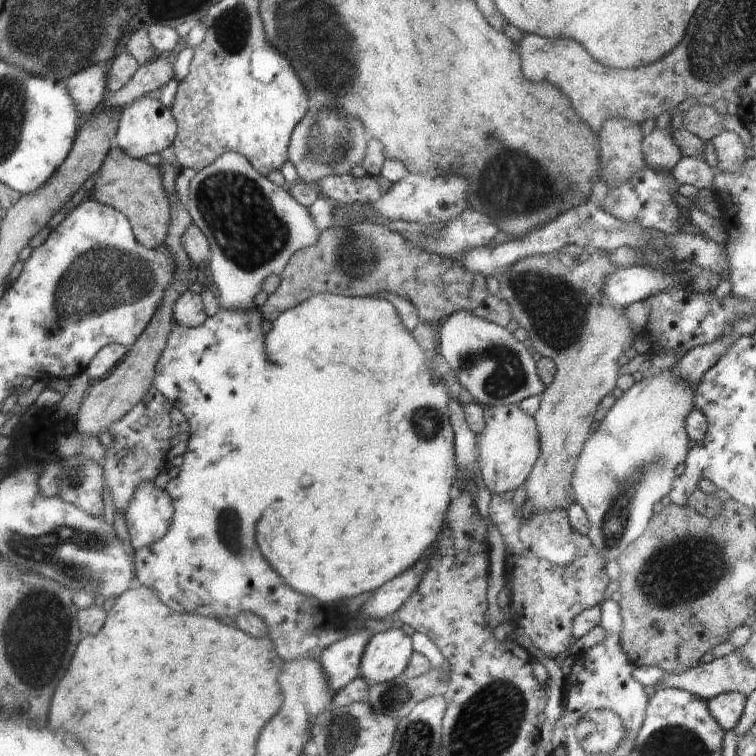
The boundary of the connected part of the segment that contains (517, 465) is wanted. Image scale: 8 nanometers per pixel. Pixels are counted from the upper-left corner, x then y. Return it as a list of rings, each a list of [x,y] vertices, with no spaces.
[[[518,405],[483,406],[483,420],[485,428],[475,436],[478,474],[482,476],[485,486],[493,496],[502,496],[505,492],[516,490],[524,485],[536,465],[540,455],[538,430],[535,419],[522,412]]]

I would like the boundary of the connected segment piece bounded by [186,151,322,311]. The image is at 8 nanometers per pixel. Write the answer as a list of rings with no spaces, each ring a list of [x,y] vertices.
[[[236,152],[222,154],[197,172],[190,182],[186,206],[193,224],[199,227],[209,243],[208,268],[220,292],[218,300],[224,309],[246,311],[256,307],[254,296],[261,291],[263,280],[282,273],[298,250],[313,246],[318,241],[322,230],[312,219],[308,207],[302,206],[284,188],[273,184],[267,177],[260,176],[248,160]]]

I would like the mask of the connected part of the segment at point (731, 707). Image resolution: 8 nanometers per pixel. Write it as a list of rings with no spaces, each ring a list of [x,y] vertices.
[[[732,692],[706,701],[709,714],[724,732],[734,729],[738,723],[744,711],[745,698],[742,694]]]

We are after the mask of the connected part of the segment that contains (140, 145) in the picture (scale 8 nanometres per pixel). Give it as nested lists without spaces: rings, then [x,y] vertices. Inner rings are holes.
[[[158,96],[141,97],[121,110],[113,145],[131,158],[142,159],[149,154],[161,153],[173,144],[177,127],[170,108],[160,104]]]

